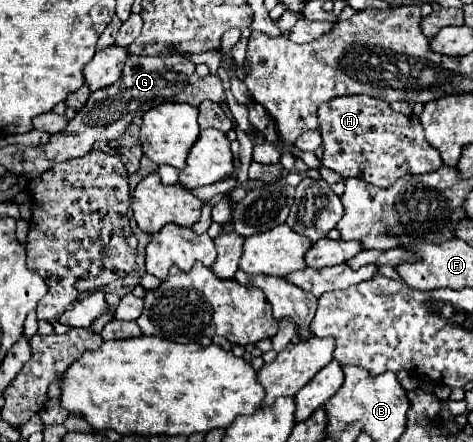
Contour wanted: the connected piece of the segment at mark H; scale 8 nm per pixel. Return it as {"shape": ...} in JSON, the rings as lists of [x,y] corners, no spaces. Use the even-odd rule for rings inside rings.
{"shape":[[[341,96],[325,102],[317,116],[325,146],[321,164],[343,178],[353,176],[367,184],[387,188],[403,174],[425,174],[443,164],[439,152],[425,140],[421,122],[415,116],[393,112],[383,100],[371,96]]]}

